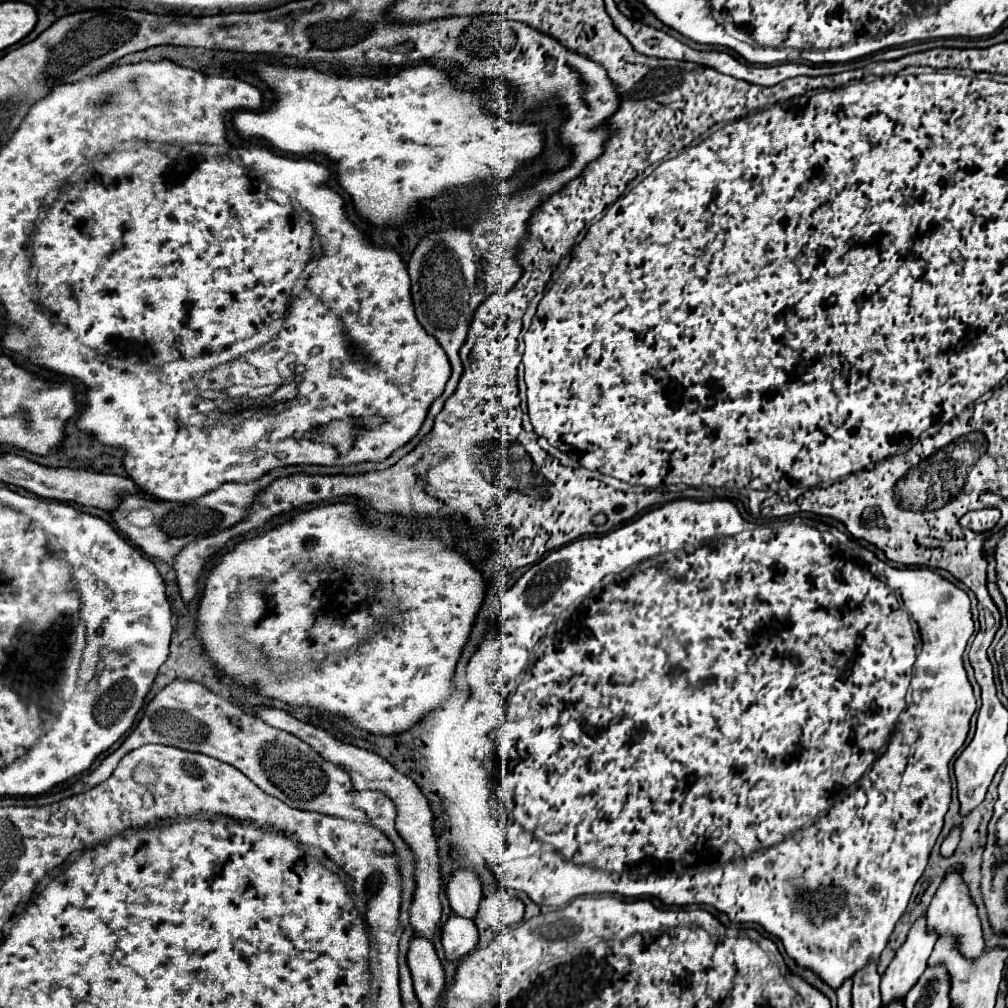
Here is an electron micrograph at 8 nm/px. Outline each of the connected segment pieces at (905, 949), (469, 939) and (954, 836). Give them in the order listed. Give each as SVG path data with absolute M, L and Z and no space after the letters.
M926 914L912 924L906 942L896 950L894 960L882 974L882 1002L888 1002L892 998L904 998L904 994L916 984L916 978L920 978L920 974L924 972L936 938L938 934L928 932Z
M450 914L442 926L442 946L448 960L460 960L470 954L478 942L478 930L474 920Z
M954 830L954 832L942 842L942 848L940 848L942 856L952 856L954 850L956 850L956 844L958 844L958 830Z

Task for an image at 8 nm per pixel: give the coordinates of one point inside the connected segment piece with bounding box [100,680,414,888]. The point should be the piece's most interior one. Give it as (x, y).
(185, 715)

